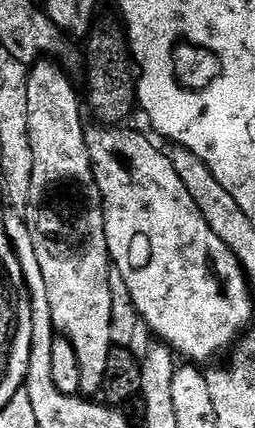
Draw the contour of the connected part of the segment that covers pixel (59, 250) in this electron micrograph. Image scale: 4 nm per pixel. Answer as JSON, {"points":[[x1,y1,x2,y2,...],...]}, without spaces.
{"points":[[41,58,33,66,29,67,29,80,27,81,27,129,31,133,31,157,33,158,33,164,31,165,31,193,29,194,29,204,23,209,23,214,25,217,25,224,29,227,29,232,31,233,31,241,35,241,35,253,39,256,39,266,43,269,43,278,45,284,47,285,47,301,51,304,51,321,53,322,53,328,57,330,58,336,69,342,70,345,75,349,75,357,79,357,79,373,81,374,81,391,84,392,86,396,93,397,93,395,102,390,105,386,105,374,107,373,107,357,110,351,113,350,113,342,111,341,111,289,109,288,109,273,111,270,111,253,107,249,107,233,105,232,105,200,103,196,99,193,99,185,97,184,97,173,95,170,95,164,91,161,89,156,89,141,87,138,87,126,81,120,81,103,83,107,83,99,77,96,77,91,73,88,74,81,71,78,69,72,66,71,65,67,62,66,60,62,54,61,52,58]]}

